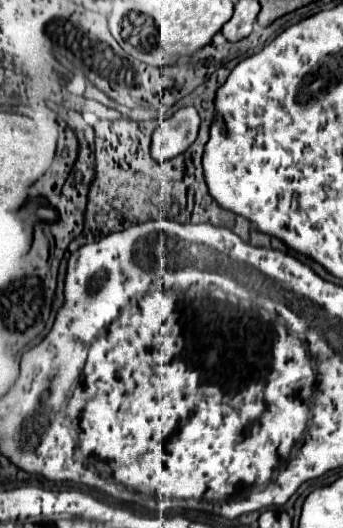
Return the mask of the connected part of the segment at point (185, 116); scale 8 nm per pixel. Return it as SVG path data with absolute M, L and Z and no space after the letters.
M183 107L173 117L163 119L153 133L153 155L175 157L183 153L195 139L199 129L199 115L195 107Z

